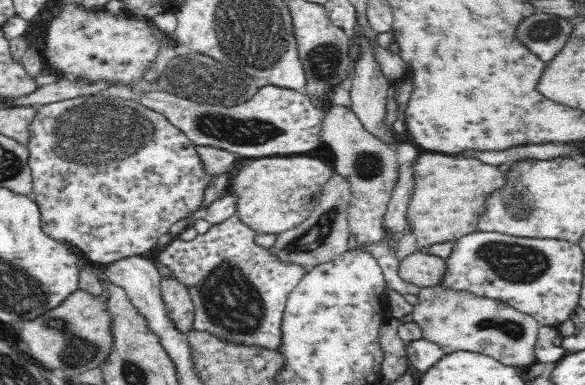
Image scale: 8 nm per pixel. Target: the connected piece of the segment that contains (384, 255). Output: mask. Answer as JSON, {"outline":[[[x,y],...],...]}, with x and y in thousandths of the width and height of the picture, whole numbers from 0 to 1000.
{"outline":[[[653,629],[632,634],[627,644],[629,652],[644,670],[650,696],[656,709],[663,751],[672,751],[672,756],[679,756],[679,761],[685,761],[685,766],[715,766],[720,748],[713,740],[694,732],[691,725],[685,725],[685,717],[682,717],[680,699],[684,678],[679,670],[675,652],[662,642],[662,631]]]}

